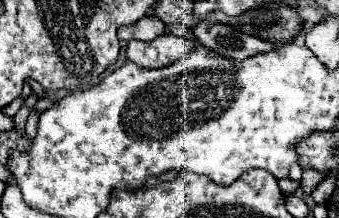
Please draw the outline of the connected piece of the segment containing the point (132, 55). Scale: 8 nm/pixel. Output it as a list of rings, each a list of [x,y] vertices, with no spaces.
[[[162,34],[152,42],[138,42],[138,40],[128,42],[126,56],[128,60],[144,68],[164,68],[170,62],[186,56],[194,48],[194,44],[196,44],[194,38],[188,40],[174,34]]]

